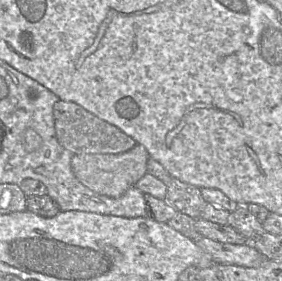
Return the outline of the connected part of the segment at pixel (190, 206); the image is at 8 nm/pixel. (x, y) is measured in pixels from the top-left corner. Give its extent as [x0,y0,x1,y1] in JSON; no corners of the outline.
[164,177,206,219]

